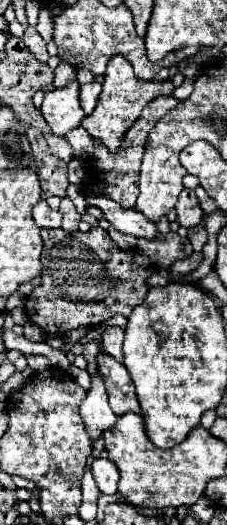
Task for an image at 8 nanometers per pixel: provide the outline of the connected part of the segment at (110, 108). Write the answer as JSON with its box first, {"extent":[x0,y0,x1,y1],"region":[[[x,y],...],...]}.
{"extent":[81,54,175,152],"region":[[[121,54],[111,56],[107,72],[105,72],[105,82],[103,82],[103,92],[99,96],[99,102],[93,110],[91,116],[85,116],[81,126],[97,140],[101,140],[111,152],[115,152],[121,146],[121,140],[125,136],[125,132],[131,128],[131,124],[139,118],[143,106],[147,102],[151,102],[157,96],[169,96],[175,90],[171,80],[139,80],[133,74],[133,66],[127,62],[127,58],[123,58]]]}

